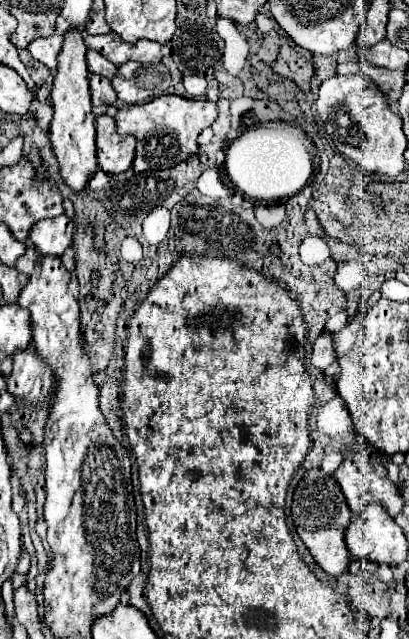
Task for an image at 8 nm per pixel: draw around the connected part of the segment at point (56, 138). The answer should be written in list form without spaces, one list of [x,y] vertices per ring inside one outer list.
[[[73,30],[73,34],[65,34],[61,54],[57,56],[57,74],[53,80],[53,120],[51,120],[51,142],[55,156],[61,166],[61,176],[67,186],[71,186],[75,192],[83,190],[89,176],[97,170],[97,158],[95,158],[95,116],[91,112],[91,96],[89,96],[89,70],[85,66],[85,30]]]

